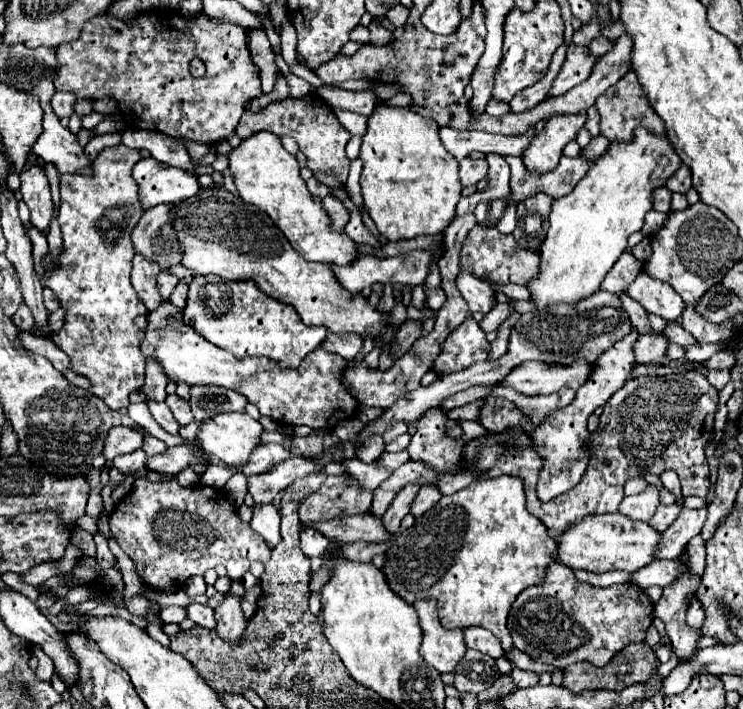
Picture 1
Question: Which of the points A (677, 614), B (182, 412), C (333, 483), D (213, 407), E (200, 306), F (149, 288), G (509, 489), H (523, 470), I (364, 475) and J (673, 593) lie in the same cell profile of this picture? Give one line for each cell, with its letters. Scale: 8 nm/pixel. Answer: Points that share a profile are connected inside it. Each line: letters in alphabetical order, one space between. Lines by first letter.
A J
B
C
D
E
F
G
H
I

